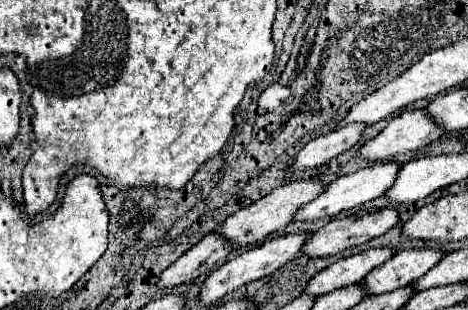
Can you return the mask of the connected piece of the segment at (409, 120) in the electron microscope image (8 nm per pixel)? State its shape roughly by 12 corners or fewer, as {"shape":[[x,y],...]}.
{"shape":[[408,110],[368,140],[358,156],[386,162],[444,134],[426,110]]}

